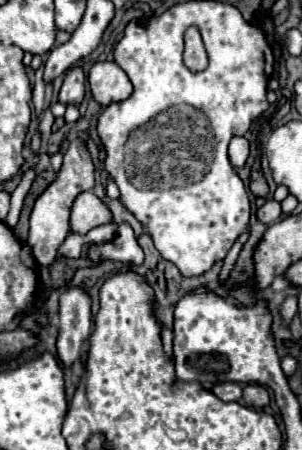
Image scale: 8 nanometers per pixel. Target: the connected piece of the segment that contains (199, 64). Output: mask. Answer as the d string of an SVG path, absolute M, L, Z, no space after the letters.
M190 26L186 30L184 42L186 42L186 48L184 48L184 64L190 70L204 70L206 64L208 64L208 54L206 54L206 48L202 44L202 36L200 36L200 32L198 32L196 26Z

